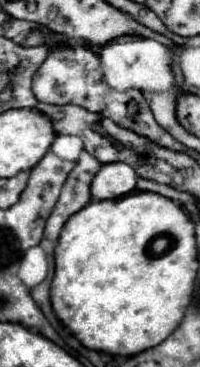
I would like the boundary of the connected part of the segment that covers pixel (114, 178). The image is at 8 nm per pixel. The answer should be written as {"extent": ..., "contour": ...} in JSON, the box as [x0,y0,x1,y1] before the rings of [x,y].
{"extent":[92,162,136,200],"contour":[[[124,162],[104,164],[92,180],[94,200],[116,200],[130,194],[136,186],[136,172]]]}

